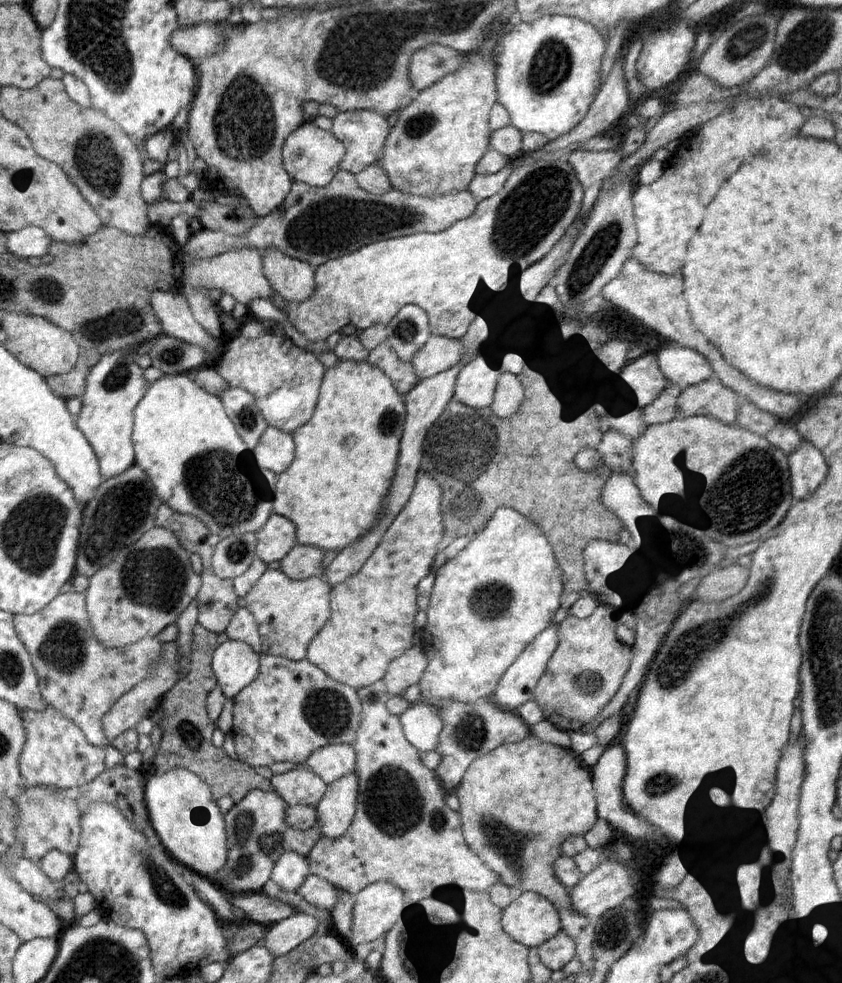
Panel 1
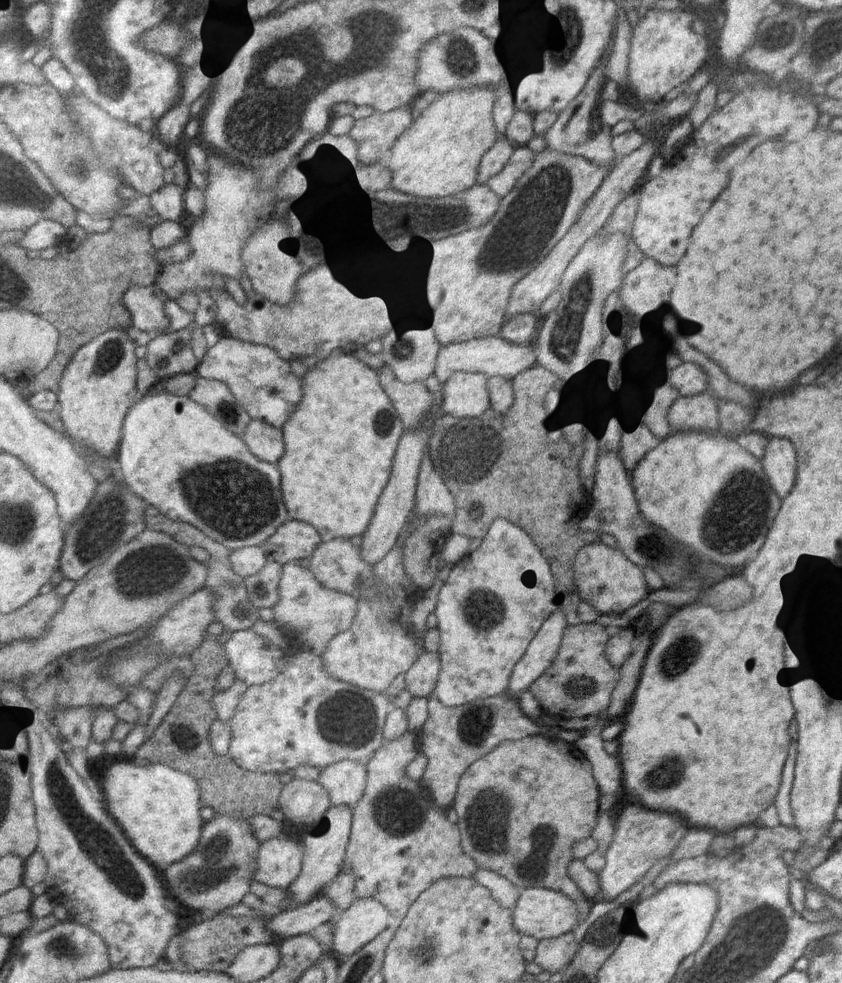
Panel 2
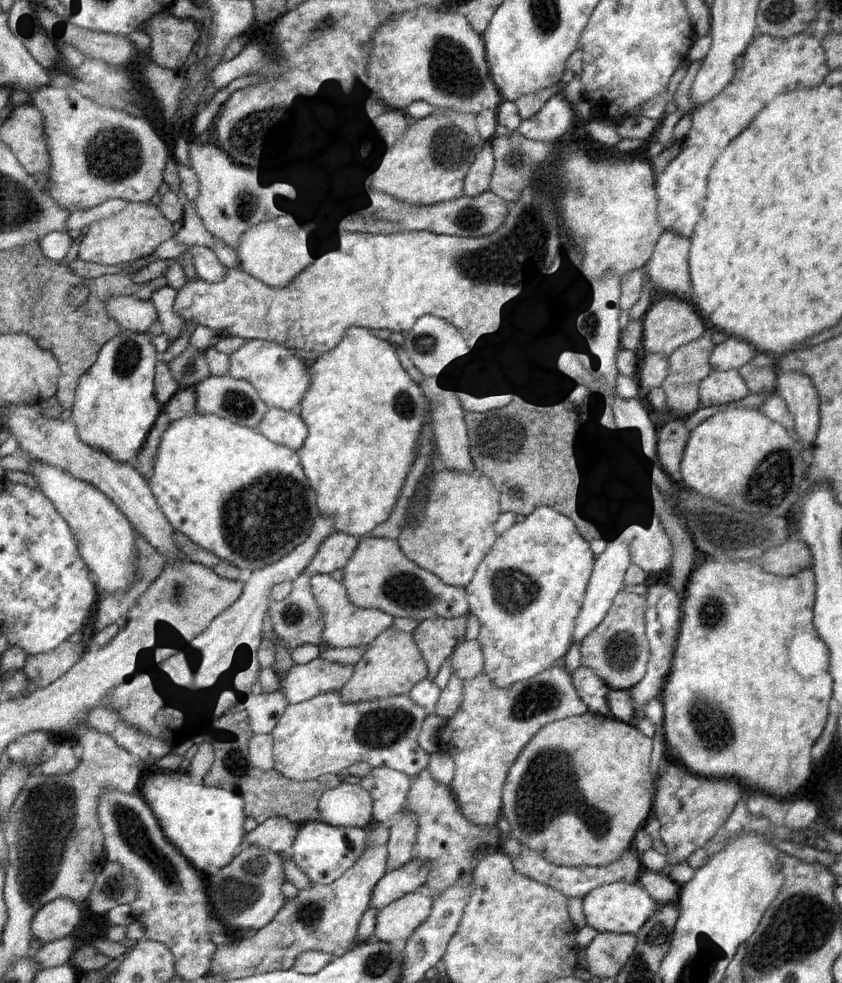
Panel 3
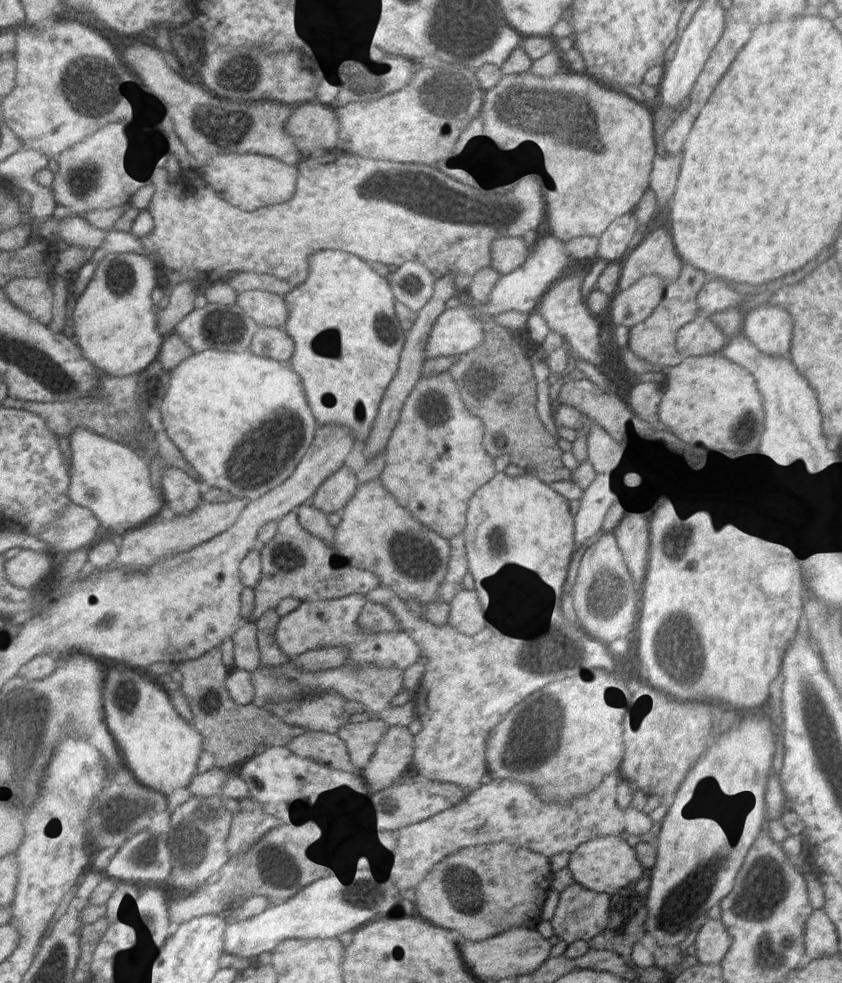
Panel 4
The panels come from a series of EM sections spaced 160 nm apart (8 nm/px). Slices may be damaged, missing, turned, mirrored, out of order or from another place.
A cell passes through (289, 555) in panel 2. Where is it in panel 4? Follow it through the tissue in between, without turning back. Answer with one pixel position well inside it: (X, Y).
(338, 492)

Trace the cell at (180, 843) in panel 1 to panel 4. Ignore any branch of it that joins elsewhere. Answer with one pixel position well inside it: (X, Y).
(158, 747)

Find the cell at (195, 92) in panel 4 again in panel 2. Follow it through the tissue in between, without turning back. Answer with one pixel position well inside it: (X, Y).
(235, 208)

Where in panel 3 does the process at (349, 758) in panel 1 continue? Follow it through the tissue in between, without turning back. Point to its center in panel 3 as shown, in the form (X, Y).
(389, 789)

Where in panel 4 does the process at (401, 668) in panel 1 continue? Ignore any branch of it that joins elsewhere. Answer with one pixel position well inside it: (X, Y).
(467, 615)

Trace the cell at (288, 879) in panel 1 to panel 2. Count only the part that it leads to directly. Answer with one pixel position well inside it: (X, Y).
(281, 861)

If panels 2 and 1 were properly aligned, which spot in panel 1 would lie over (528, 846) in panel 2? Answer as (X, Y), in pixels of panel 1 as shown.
(531, 851)

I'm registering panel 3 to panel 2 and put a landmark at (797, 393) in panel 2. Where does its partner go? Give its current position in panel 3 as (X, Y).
(824, 365)

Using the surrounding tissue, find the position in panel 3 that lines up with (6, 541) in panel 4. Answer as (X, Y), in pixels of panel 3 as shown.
(15, 636)

